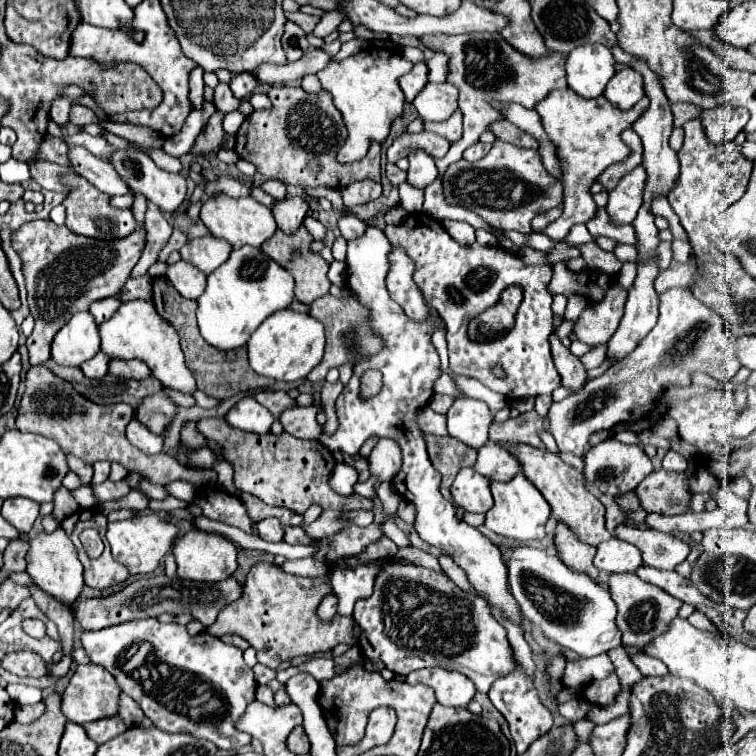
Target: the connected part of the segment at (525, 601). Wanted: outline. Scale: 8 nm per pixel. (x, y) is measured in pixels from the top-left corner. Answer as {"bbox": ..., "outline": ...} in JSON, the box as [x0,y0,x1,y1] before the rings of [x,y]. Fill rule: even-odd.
{"bbox":[508,547,622,657],"outline":[[[516,547],[508,561],[508,581],[524,617],[538,625],[546,637],[576,651],[580,657],[594,657],[620,647],[622,633],[616,625],[616,605],[610,589],[596,583],[588,573],[568,567],[558,555],[536,547]],[[560,593],[568,593],[578,603],[560,605]]]}

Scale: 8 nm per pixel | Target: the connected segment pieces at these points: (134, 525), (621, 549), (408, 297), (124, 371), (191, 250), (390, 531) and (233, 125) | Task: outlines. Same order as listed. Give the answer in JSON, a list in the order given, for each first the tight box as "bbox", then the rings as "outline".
[{"bbox":[106,513,178,575],"outline":[[[152,513],[152,515],[134,515],[124,521],[108,523],[106,539],[112,547],[114,559],[118,563],[122,563],[130,575],[148,575],[158,567],[160,559],[170,551],[170,545],[174,541],[176,533],[178,533],[178,529],[172,523],[166,523],[166,521],[158,519],[156,513]]]},{"bbox":[594,537,642,573],"outline":[[[612,537],[598,545],[594,565],[606,573],[630,573],[642,565],[642,553],[632,543],[626,543],[618,537]]]},{"bbox":[386,247,428,323],"outline":[[[396,247],[390,255],[390,261],[392,261],[392,267],[386,281],[390,297],[404,309],[404,313],[414,323],[424,323],[428,319],[428,307],[424,305],[422,293],[412,279],[412,273],[414,273],[412,261],[402,249],[396,249]]]},{"bbox":[110,359,152,379],"outline":[[[112,359],[110,375],[122,377],[122,379],[146,379],[146,377],[152,377],[152,371],[148,369],[148,365],[144,361],[138,361],[138,359],[132,359],[132,361]]]},{"bbox":[180,235,232,275],"outline":[[[208,235],[208,237],[186,241],[184,247],[180,249],[180,255],[184,261],[196,265],[202,273],[210,275],[216,267],[220,267],[228,259],[230,251],[232,247],[228,245],[228,241]]]},{"bbox":[382,521,412,549],"outline":[[[384,521],[384,523],[382,523],[382,529],[384,529],[384,535],[386,535],[388,539],[392,539],[398,547],[402,547],[402,549],[404,549],[404,547],[412,547],[410,541],[408,541],[408,537],[406,537],[392,521]]]},{"bbox":[224,109,246,135],"outline":[[[238,109],[232,111],[232,113],[228,113],[224,117],[224,131],[230,133],[230,135],[236,135],[236,131],[240,129],[240,125],[242,125],[244,119],[246,119],[246,115],[242,115]]]}]

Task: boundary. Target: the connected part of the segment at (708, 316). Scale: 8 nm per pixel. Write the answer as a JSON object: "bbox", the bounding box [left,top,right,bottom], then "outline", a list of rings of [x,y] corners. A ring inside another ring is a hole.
{"bbox":[548,287,740,455],"outline":[[[672,287],[660,295],[660,317],[656,327],[638,343],[638,347],[630,355],[612,365],[604,375],[588,381],[578,393],[570,395],[560,403],[552,403],[548,411],[550,435],[556,439],[556,445],[562,453],[570,451],[574,455],[584,455],[584,451],[590,447],[588,439],[594,431],[610,429],[622,421],[644,419],[652,411],[654,395],[666,389],[668,385],[690,385],[692,371],[704,371],[716,381],[726,381],[732,379],[738,373],[738,369],[740,361],[736,357],[736,337],[726,333],[724,319],[714,309],[698,301],[690,287]]]}

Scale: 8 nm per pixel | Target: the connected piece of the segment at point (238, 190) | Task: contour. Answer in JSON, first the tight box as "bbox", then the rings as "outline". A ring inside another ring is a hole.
{"bbox":[206,177,250,197],"outline":[[[220,177],[216,183],[206,185],[206,195],[212,195],[216,191],[222,191],[230,197],[250,197],[250,187],[232,177]]]}

